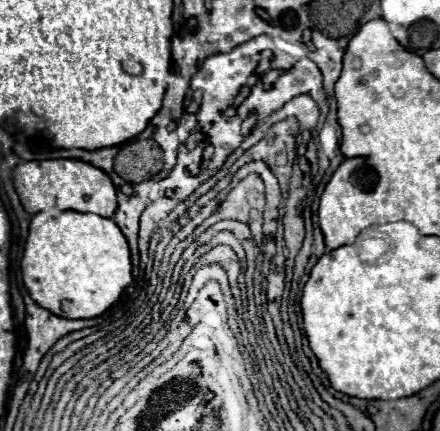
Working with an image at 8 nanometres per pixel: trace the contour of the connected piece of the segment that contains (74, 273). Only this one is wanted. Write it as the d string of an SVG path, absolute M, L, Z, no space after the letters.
M48 208L30 222L22 256L22 280L34 302L66 318L96 318L132 282L130 248L110 218L90 212Z

